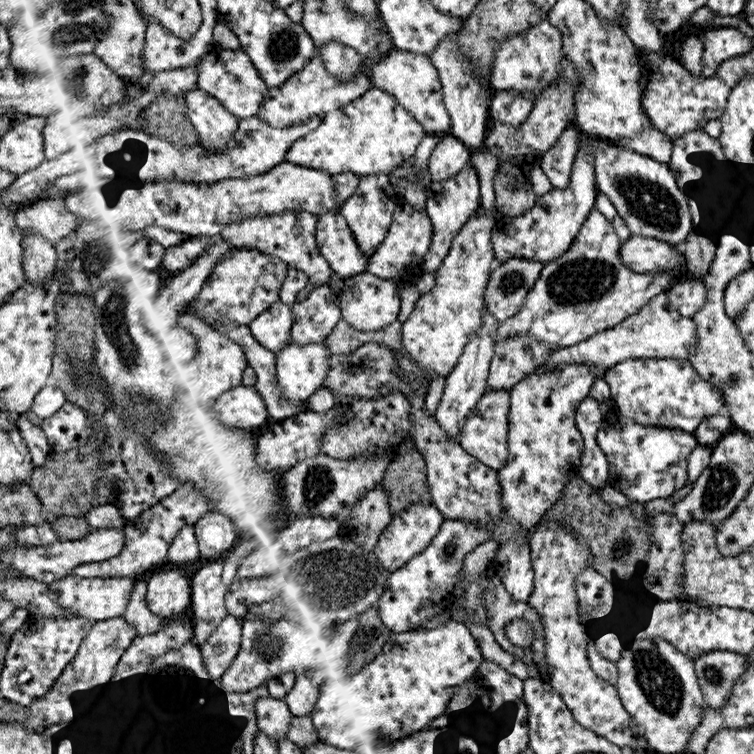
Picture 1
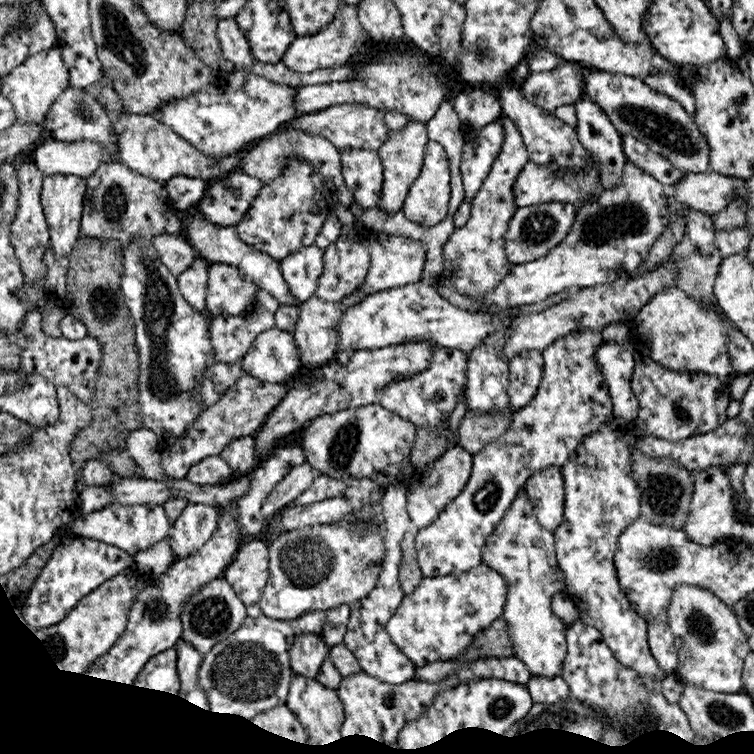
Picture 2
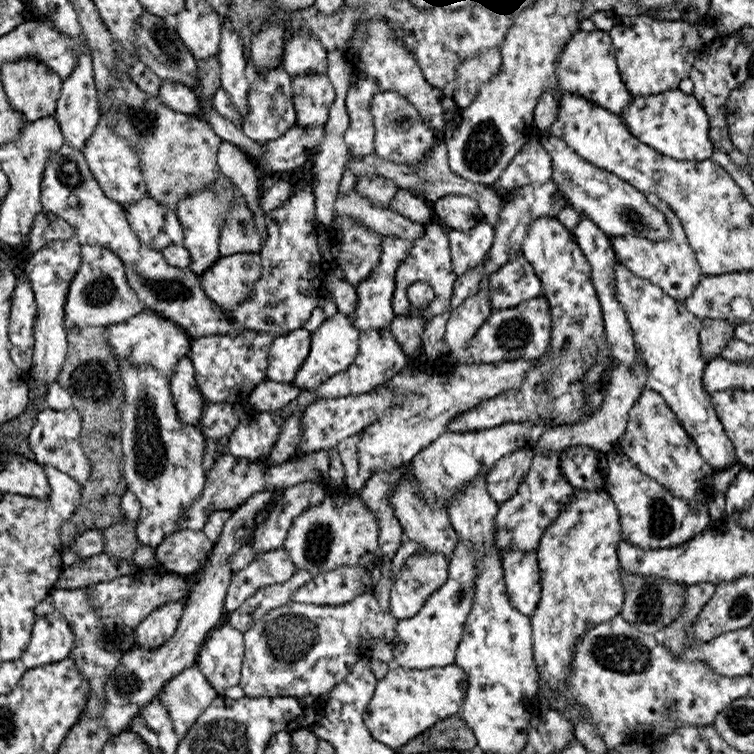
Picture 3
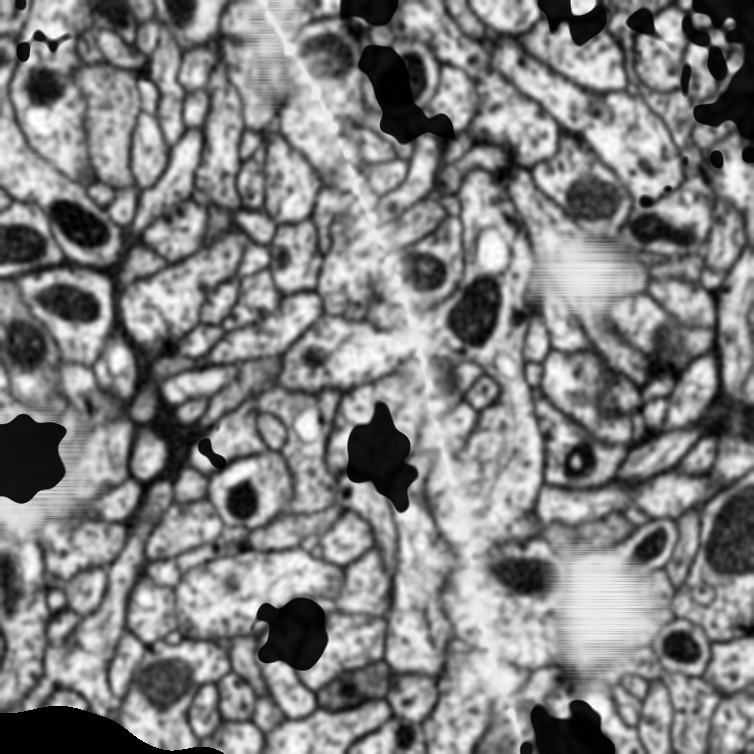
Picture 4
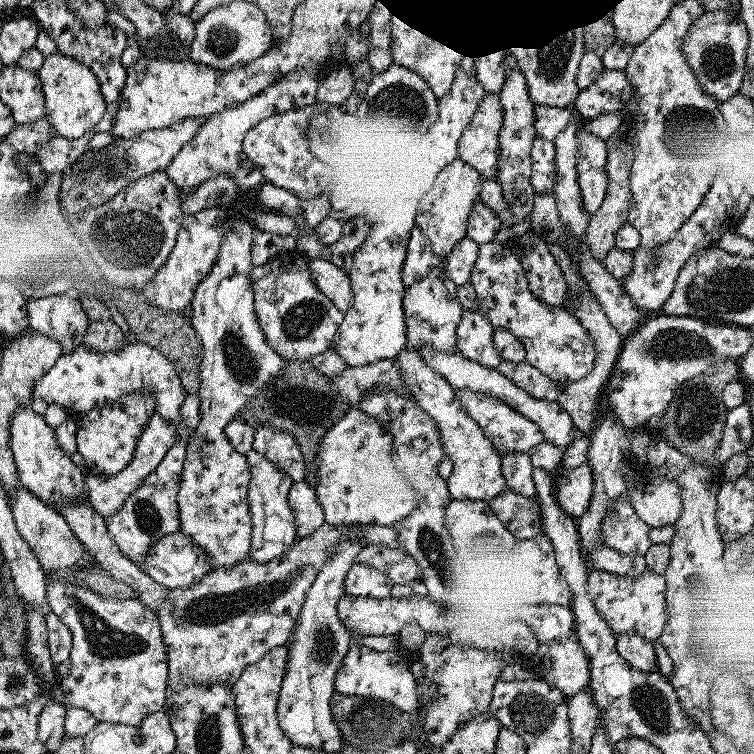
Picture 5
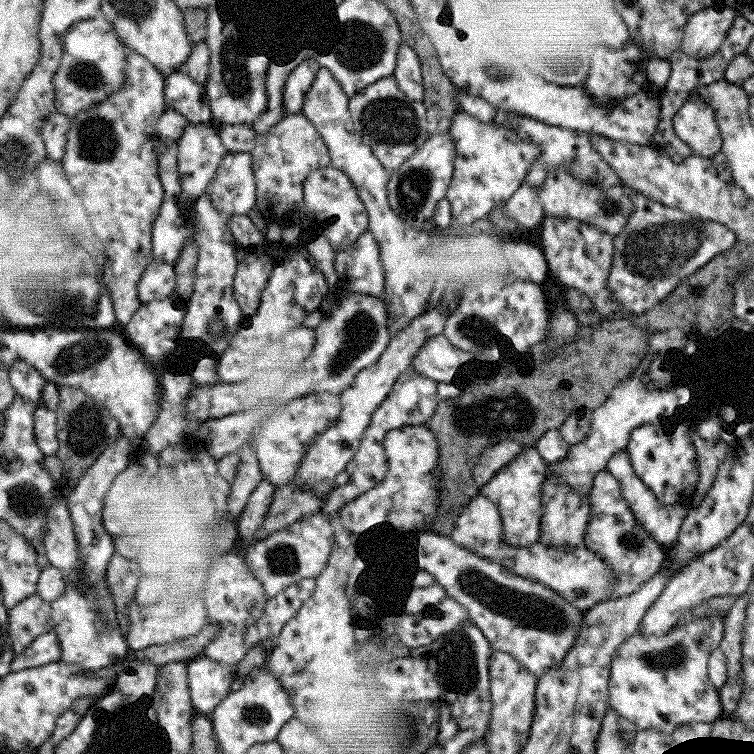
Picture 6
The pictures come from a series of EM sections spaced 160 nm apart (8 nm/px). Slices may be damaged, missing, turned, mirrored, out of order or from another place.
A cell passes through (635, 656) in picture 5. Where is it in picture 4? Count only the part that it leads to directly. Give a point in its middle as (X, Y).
(85, 592)

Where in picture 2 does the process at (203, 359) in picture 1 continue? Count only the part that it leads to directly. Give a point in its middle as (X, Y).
(233, 337)

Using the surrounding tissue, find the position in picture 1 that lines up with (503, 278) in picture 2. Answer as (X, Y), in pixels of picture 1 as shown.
(463, 338)

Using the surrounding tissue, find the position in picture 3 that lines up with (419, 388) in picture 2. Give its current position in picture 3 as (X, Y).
(408, 476)

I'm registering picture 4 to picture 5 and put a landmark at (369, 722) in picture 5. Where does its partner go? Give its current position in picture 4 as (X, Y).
(335, 688)

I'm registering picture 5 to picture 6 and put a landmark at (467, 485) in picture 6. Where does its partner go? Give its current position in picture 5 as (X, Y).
(321, 473)

